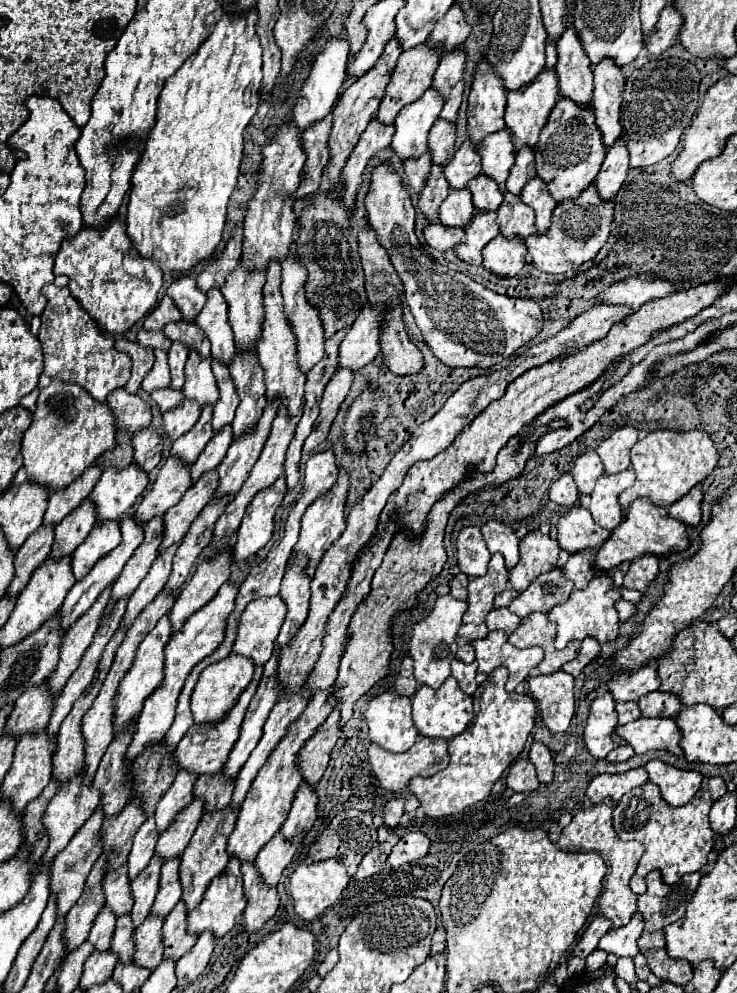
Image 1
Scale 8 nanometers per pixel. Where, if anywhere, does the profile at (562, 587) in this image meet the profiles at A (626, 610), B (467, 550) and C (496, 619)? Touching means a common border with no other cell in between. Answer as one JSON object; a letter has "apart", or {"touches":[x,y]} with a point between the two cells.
{"A":"apart","B":"apart","C":{"touches":[514,612]}}

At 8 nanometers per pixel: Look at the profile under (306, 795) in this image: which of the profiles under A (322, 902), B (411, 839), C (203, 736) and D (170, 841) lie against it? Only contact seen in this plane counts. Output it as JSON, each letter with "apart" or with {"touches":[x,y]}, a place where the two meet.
{"A":"apart","B":"apart","C":"apart","D":"apart"}

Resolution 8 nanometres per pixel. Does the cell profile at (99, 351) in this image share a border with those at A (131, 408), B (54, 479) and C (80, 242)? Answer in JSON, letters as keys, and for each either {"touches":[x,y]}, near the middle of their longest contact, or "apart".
{"A":{"touches":[113,390]},"B":{"touches":[81,386]},"C":{"touches":[89,313]}}

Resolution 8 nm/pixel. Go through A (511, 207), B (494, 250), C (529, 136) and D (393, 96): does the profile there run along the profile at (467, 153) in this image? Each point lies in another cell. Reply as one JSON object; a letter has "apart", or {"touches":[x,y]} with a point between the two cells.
{"A":"apart","B":"apart","C":"apart","D":"apart"}

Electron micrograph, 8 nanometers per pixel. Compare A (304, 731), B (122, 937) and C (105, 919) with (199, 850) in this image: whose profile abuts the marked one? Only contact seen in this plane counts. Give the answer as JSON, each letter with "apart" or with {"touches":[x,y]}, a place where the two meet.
{"A":{"touches":[231,833]},"B":"apart","C":"apart"}

